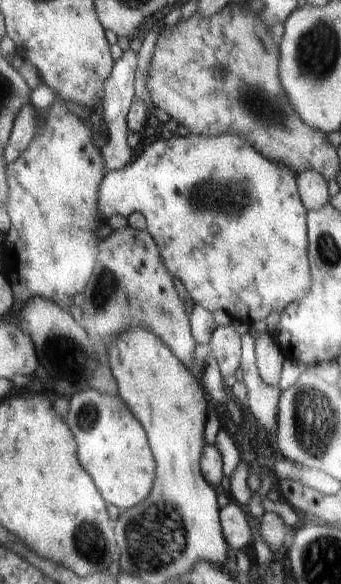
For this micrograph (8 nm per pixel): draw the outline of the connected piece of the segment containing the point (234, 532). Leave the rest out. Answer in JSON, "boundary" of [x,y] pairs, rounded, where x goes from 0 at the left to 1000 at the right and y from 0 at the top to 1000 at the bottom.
{"boundary":[[[692,860],[648,872],[648,899],[677,938],[698,942],[739,932],[739,902],[721,877]]]}

